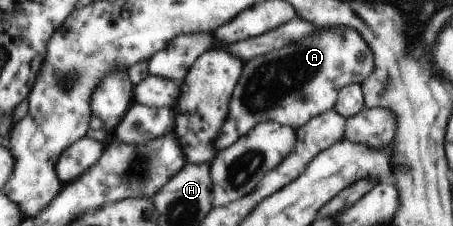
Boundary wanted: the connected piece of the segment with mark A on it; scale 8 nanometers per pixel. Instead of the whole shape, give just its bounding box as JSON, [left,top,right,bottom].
[214,26,373,153]

